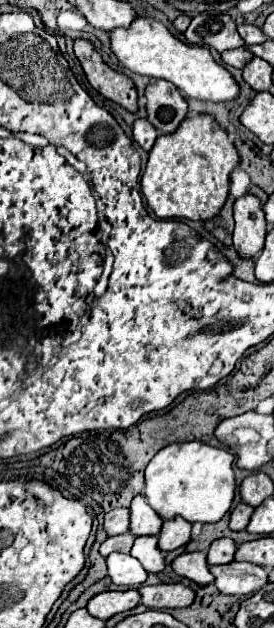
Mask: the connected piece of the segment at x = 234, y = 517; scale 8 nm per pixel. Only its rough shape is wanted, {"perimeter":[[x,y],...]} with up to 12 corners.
{"perimeter":[[241,502],[229,520],[229,528],[245,530],[255,508]]}

